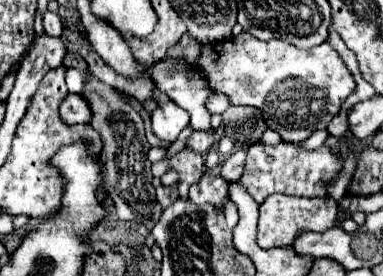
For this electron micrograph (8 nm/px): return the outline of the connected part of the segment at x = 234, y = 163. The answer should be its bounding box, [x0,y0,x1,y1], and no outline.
[221,150,245,180]

